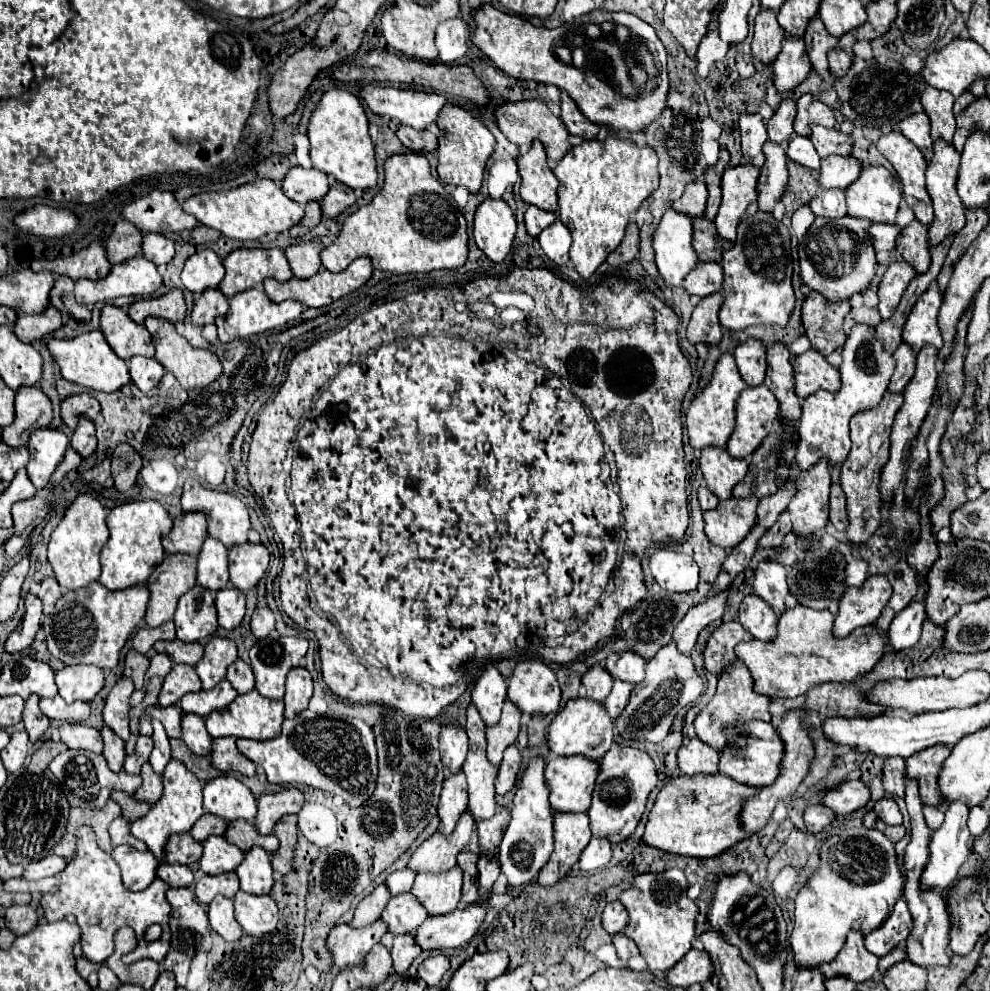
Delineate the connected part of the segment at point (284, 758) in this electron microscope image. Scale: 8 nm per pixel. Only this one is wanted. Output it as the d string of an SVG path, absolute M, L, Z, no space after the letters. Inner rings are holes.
M311 710L299 712L293 720L283 720L283 730L277 738L273 740L249 740L249 738L239 738L237 748L255 764L259 764L267 780L273 784L305 784L313 786L331 794L341 796L351 808L361 806L371 792L375 790L375 780L377 780L377 752L375 752L375 738L371 728L359 720L359 718L349 718L349 716L339 716L339 718L329 718L329 716L317 716Z

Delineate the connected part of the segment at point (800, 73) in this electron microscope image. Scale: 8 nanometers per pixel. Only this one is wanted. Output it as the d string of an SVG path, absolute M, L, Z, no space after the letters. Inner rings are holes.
M787 36L783 40L783 48L773 62L775 70L775 88L779 92L793 90L799 82L803 82L811 70L811 60L807 58L803 38Z

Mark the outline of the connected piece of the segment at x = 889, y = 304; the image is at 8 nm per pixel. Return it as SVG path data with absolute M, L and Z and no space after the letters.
M905 260L893 262L891 266L887 266L881 282L879 282L879 314L883 320L891 318L895 308L901 302L901 296L907 288L907 284L911 282L911 278L915 278L915 268L911 264L907 264Z

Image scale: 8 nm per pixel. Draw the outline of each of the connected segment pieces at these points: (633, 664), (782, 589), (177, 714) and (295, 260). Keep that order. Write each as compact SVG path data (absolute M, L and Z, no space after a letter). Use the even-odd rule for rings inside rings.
M625 650L625 652L613 652L607 656L607 670L611 672L613 678L627 680L631 684L639 684L645 676L645 658L635 652L635 650Z
M775 560L761 562L755 570L753 588L775 612L783 612L787 608L785 596L789 594L789 588L787 588L787 582L785 582L783 564L779 564Z
M149 706L149 708L145 708L141 714L141 722L139 722L141 734L151 734L151 720L153 718L157 718L165 726L165 730L171 738L181 736L181 708L179 706L167 706L167 708Z
M301 242L295 246L289 246L285 250L289 266L293 270L295 278L311 278L313 274L319 272L321 268L321 260L319 260L319 252L323 250L323 244L319 242Z

